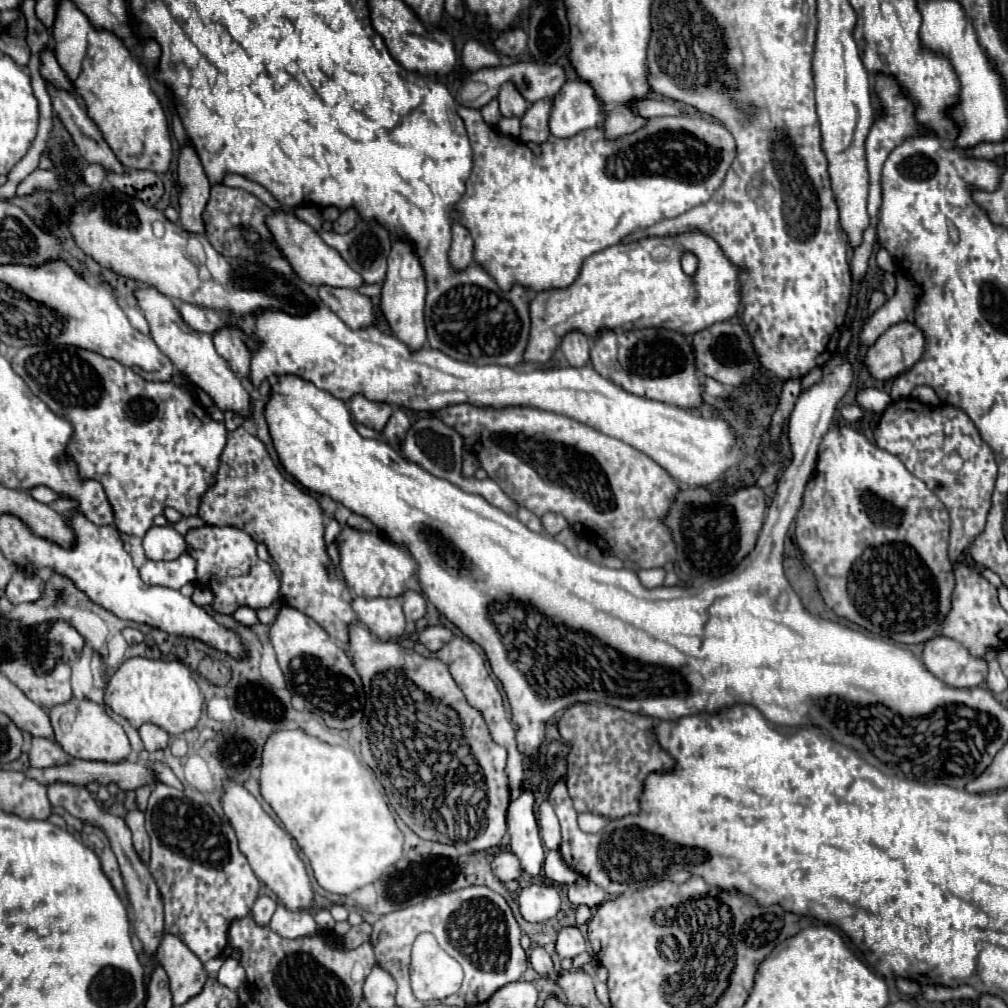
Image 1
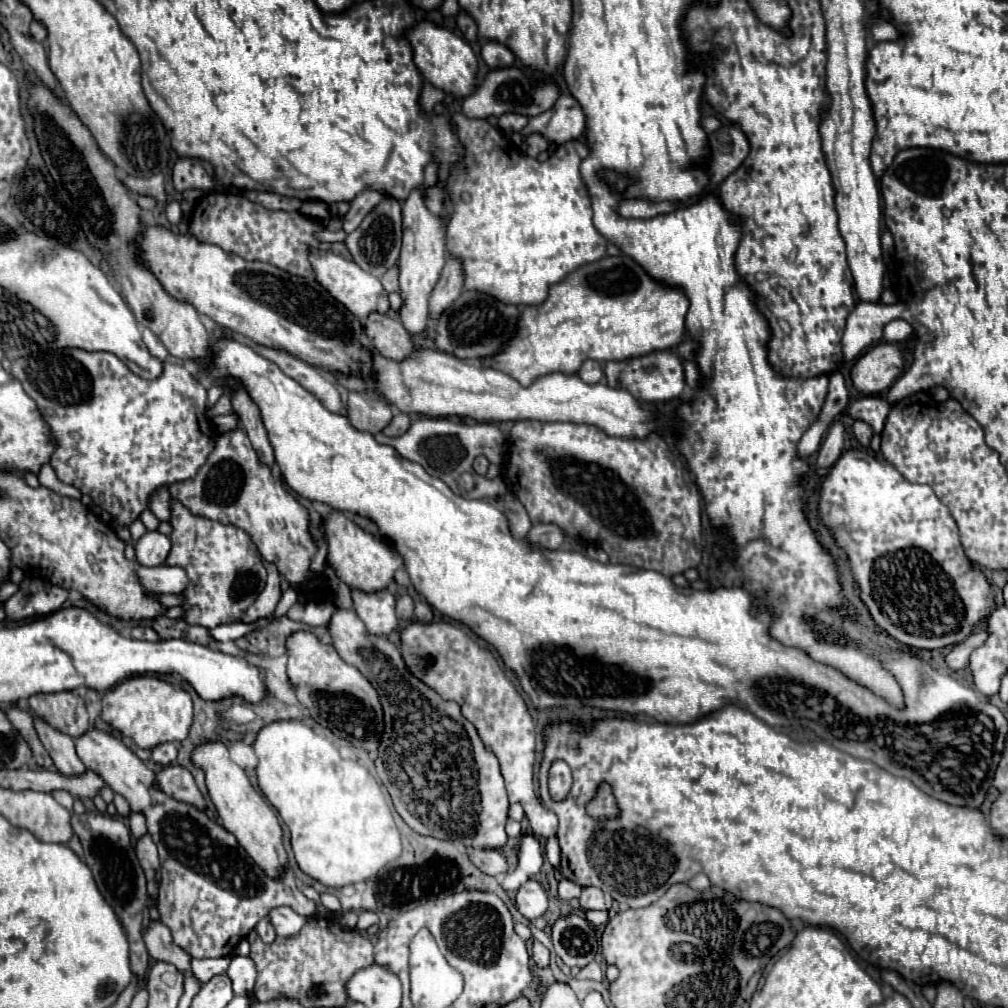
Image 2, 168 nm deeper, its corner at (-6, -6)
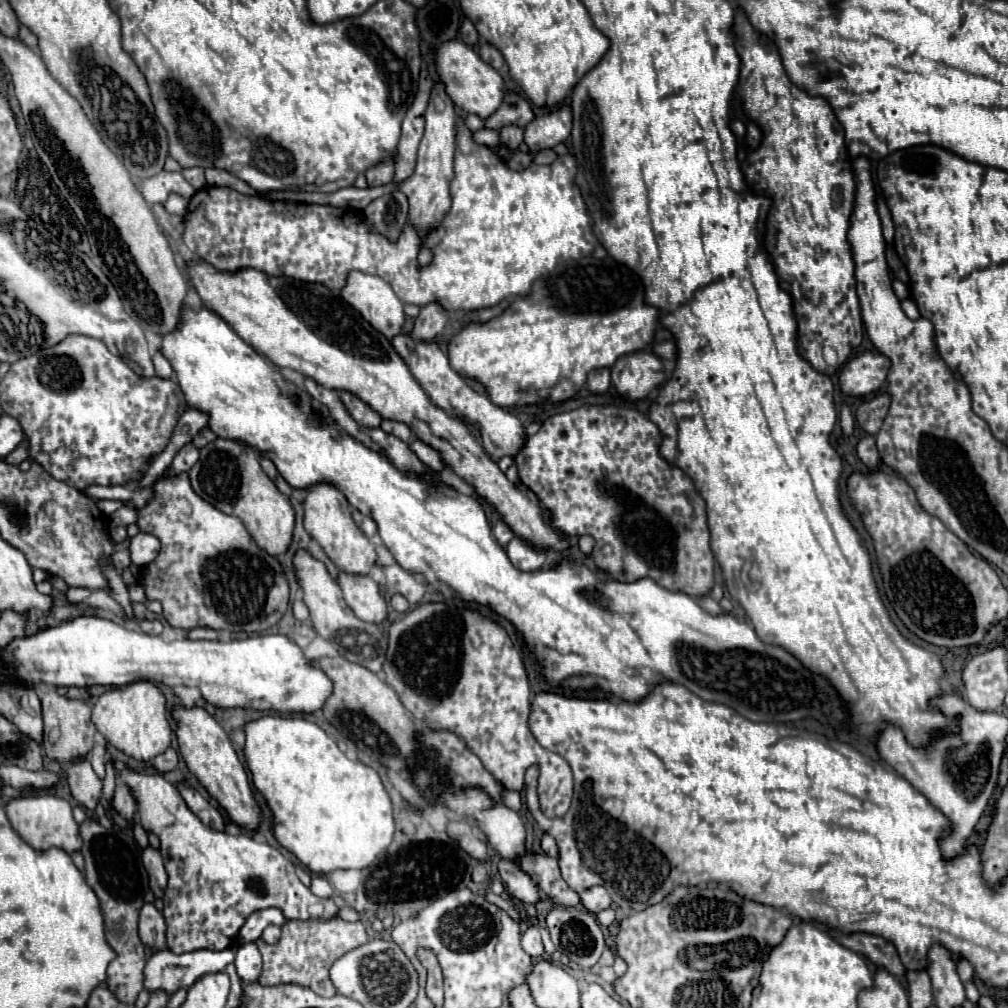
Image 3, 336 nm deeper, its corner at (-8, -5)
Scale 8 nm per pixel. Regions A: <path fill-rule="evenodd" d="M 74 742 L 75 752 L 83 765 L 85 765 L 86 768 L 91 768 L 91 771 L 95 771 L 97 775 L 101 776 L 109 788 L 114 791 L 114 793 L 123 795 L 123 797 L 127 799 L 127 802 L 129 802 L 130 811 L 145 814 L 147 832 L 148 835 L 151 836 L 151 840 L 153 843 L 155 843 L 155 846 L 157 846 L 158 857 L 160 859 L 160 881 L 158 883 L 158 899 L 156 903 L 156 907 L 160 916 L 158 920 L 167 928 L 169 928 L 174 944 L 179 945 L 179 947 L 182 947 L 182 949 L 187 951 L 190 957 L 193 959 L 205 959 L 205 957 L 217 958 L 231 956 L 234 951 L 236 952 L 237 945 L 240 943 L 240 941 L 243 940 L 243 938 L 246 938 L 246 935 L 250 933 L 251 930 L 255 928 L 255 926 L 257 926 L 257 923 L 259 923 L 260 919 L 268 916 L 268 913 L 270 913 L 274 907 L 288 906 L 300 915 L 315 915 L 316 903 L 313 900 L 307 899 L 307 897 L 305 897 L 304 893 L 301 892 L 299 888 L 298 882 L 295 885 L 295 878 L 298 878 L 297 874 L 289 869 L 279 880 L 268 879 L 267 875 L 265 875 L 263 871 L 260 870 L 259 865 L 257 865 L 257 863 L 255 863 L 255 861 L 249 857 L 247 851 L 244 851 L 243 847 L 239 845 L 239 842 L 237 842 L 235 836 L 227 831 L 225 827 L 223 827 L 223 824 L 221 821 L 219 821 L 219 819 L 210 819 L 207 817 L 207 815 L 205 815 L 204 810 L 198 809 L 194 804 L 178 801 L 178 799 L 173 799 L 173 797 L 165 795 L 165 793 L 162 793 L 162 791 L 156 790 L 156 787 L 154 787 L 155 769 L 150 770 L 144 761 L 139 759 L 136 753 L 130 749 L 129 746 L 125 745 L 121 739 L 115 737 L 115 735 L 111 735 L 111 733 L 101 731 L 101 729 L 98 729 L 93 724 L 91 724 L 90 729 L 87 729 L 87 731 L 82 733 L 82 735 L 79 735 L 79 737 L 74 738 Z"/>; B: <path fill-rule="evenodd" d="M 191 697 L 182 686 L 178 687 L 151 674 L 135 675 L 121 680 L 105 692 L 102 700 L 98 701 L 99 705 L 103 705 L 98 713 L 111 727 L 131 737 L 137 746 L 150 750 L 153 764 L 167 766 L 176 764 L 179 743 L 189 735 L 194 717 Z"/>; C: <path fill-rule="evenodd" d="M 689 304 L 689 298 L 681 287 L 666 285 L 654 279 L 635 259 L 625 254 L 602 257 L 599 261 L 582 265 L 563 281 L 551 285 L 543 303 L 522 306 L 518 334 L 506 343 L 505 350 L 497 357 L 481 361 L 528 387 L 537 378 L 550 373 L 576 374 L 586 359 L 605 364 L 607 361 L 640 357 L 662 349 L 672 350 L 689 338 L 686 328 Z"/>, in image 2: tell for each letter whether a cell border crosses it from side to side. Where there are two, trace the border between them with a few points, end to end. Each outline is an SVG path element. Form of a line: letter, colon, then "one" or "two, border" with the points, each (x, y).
A: one
B: two, border (178, 743), (175, 741), (161, 742), (150, 750)
C: one

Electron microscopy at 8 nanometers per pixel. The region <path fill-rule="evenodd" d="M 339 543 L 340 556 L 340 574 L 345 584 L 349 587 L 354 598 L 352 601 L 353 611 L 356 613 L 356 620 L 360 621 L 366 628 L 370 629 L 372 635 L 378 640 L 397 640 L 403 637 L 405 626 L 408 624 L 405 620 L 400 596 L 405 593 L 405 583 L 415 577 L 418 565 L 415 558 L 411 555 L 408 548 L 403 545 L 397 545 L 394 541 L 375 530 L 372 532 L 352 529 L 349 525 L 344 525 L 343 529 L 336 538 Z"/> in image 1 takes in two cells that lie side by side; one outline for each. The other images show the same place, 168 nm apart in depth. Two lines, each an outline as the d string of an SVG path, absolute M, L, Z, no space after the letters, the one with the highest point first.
M344 525L336 540L339 543L340 574L354 596L364 599L400 597L407 589L405 583L417 573L417 562L408 548L395 544L377 530L367 532Z
M354 596L352 601L356 620L370 629L378 640L397 640L403 637L405 620L400 597L364 599Z

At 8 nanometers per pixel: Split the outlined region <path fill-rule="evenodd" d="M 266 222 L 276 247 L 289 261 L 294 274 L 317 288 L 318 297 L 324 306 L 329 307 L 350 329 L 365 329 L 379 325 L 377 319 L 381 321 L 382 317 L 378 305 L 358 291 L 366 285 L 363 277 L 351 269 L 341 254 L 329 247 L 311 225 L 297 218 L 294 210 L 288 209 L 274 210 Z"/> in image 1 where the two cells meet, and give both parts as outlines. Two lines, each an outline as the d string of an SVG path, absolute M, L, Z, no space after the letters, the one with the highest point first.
M274 210L273 215L267 217L267 225L271 230L276 247L289 264L294 274L312 287L322 286L334 288L360 289L366 285L363 277L351 269L341 254L333 247L329 247L313 227L295 216L294 210Z
M322 286L317 288L317 293L322 304L338 315L350 329L377 326L377 319L382 319L378 305L356 289Z

